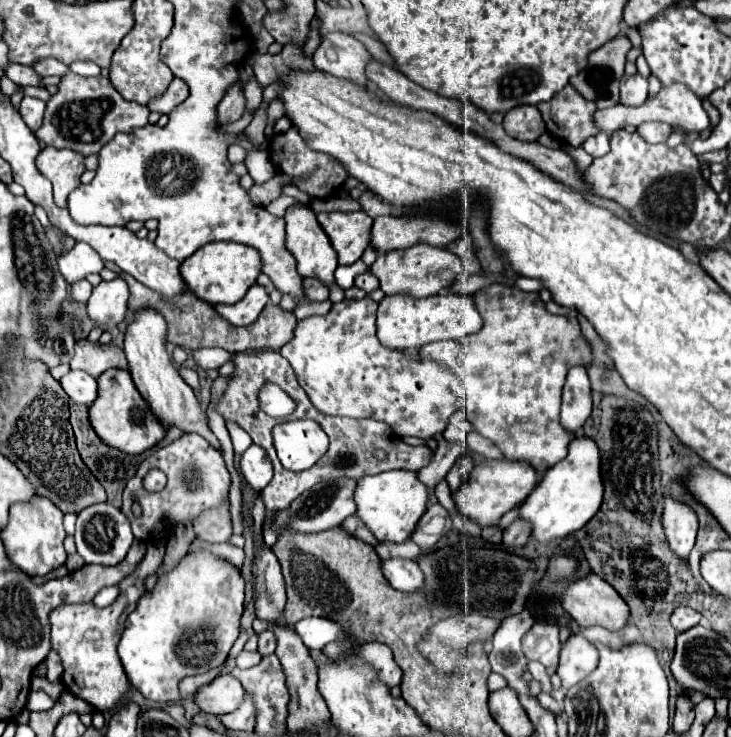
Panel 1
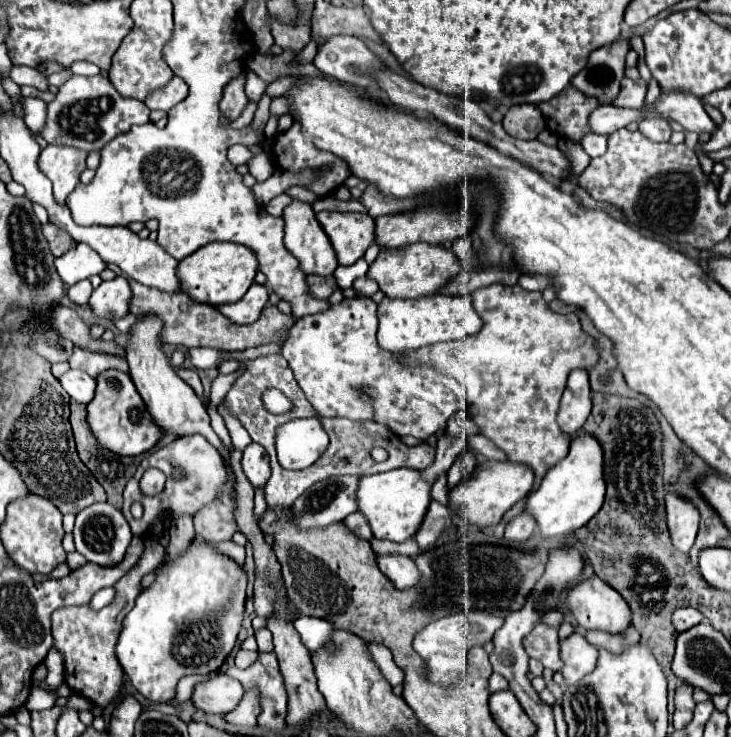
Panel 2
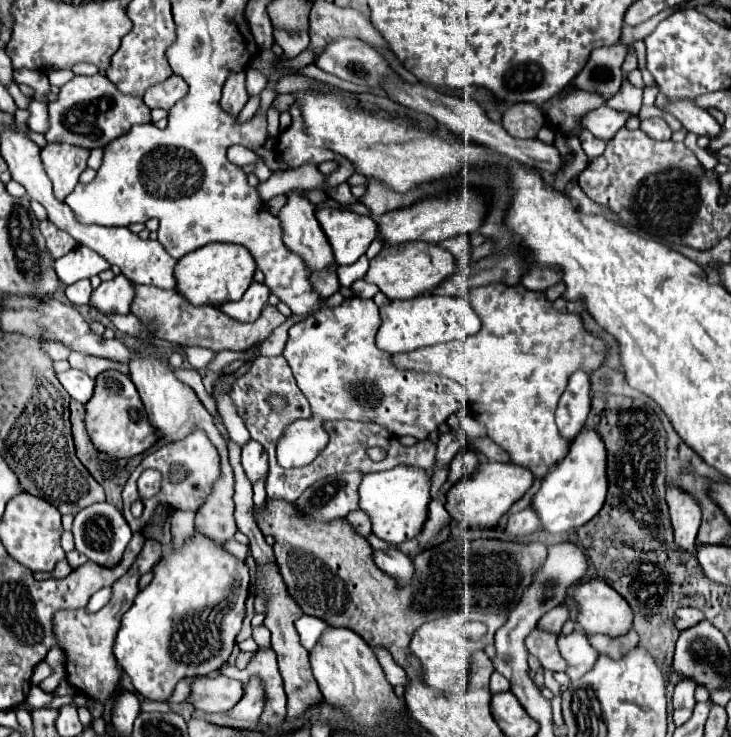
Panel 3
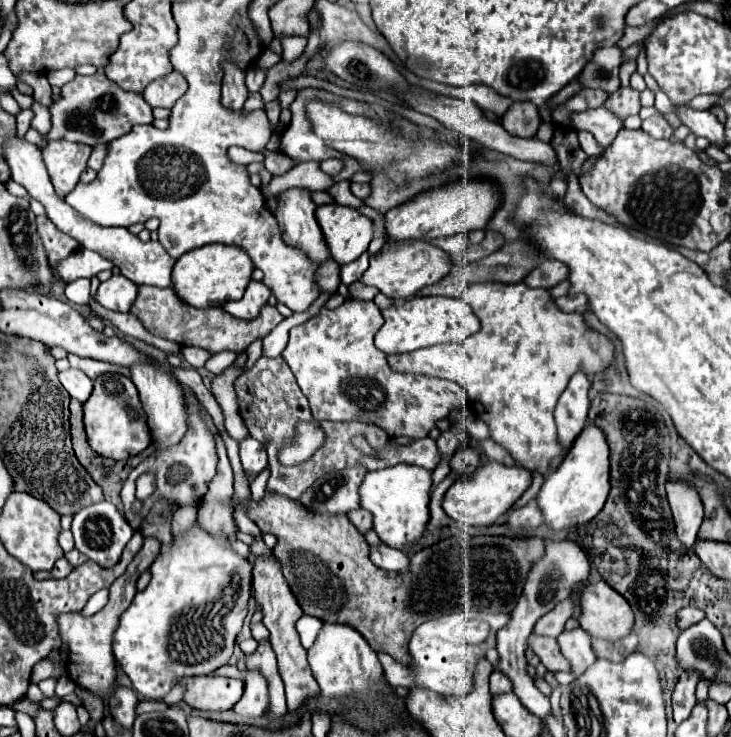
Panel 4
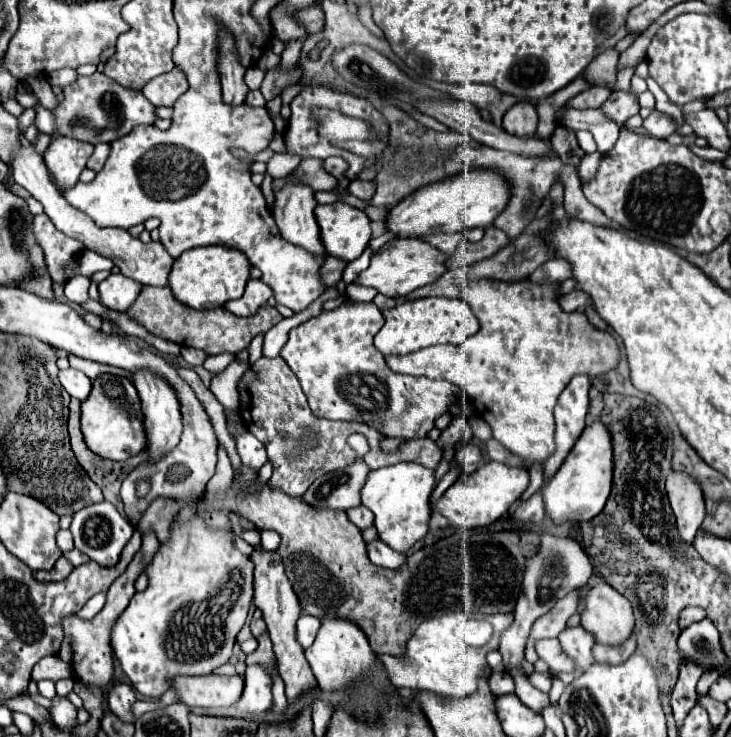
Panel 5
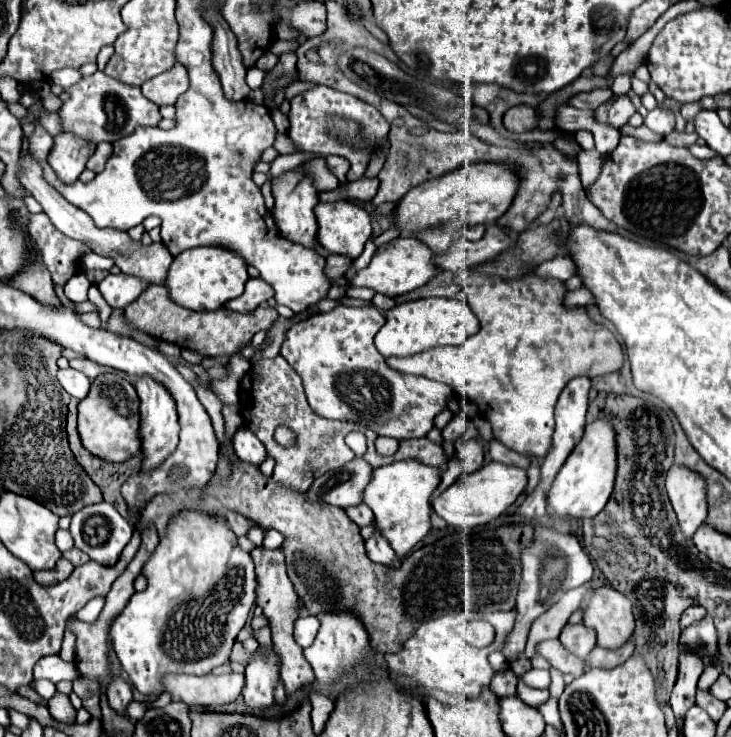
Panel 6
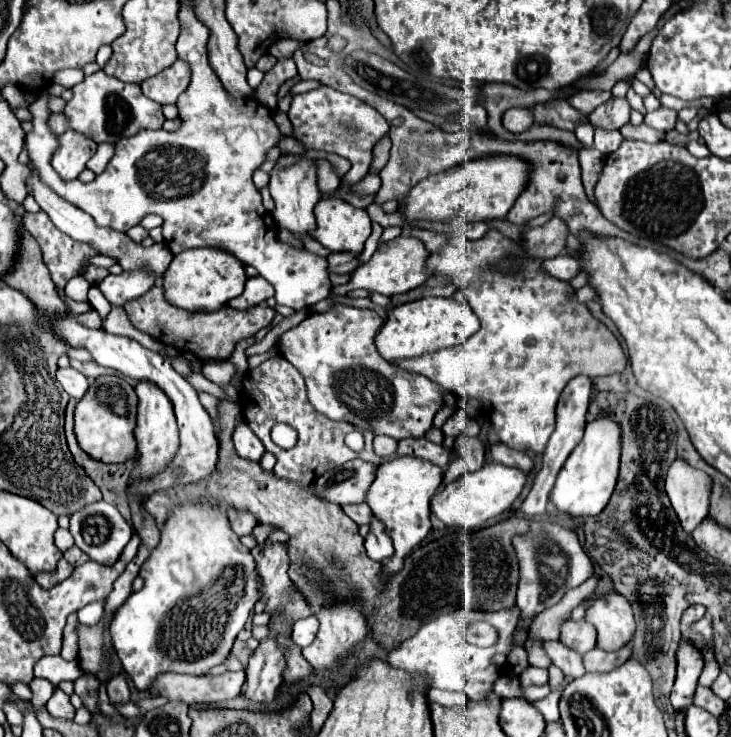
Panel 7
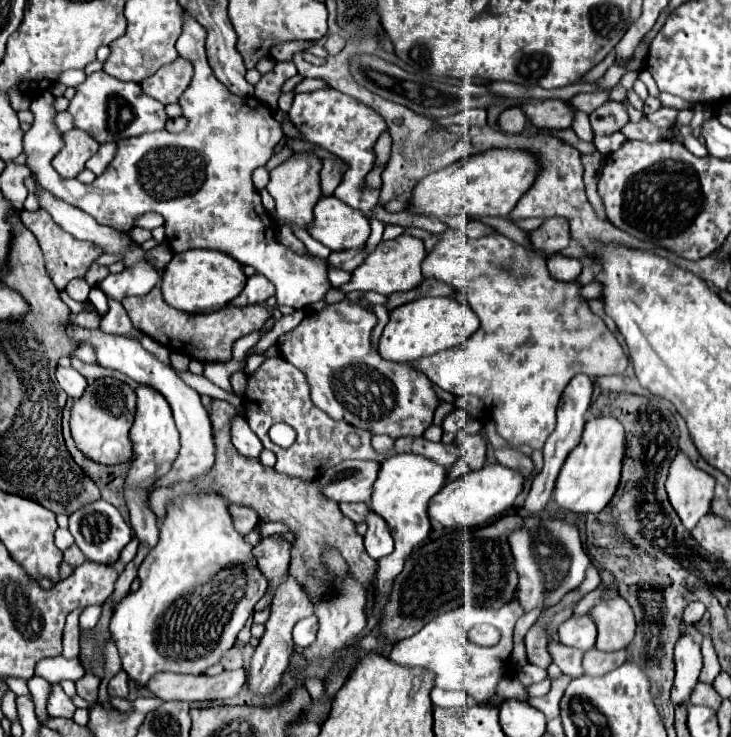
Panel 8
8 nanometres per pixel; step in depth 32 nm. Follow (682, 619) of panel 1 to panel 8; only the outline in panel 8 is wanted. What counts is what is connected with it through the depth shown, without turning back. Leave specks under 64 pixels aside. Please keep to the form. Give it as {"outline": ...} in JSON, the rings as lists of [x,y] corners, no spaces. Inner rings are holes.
{"outline":[[[690,602],[686,608],[684,608],[684,622],[686,624],[696,624],[702,614],[706,612],[706,606],[702,602]]]}

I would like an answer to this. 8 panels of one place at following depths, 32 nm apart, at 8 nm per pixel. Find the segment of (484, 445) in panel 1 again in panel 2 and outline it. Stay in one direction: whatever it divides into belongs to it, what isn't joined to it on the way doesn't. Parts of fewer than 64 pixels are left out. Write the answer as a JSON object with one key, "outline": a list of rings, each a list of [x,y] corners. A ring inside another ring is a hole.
{"outline":[[[482,434],[470,436],[470,438],[468,438],[468,444],[470,444],[470,448],[472,448],[474,452],[480,452],[480,454],[486,456],[488,460],[508,460],[506,454],[504,454],[492,440],[488,440],[488,438],[482,436]]]}

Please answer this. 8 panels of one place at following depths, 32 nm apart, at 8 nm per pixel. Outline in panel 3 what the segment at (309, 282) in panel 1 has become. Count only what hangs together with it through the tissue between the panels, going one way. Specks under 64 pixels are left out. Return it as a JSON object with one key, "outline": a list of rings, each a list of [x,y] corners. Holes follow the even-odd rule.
{"outline":[[[336,266],[326,268],[326,270],[322,270],[322,272],[314,272],[310,280],[312,280],[312,284],[316,286],[316,292],[318,292],[322,298],[332,296],[332,294],[338,292],[338,288],[340,288],[338,276],[336,276]]]}

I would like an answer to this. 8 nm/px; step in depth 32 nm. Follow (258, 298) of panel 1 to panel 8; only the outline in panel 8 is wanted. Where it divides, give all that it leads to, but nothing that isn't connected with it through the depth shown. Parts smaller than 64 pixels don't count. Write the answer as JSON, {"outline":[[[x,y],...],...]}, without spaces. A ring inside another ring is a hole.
{"outline":[[[254,274],[246,280],[244,290],[232,300],[234,306],[248,306],[248,304],[262,304],[266,302],[270,296],[274,296],[274,284],[262,276],[262,274]]]}

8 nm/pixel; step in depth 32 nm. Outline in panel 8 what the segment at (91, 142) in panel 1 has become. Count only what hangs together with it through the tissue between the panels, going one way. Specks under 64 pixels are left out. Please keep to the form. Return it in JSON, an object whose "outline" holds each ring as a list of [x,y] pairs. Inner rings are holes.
{"outline":[[[94,72],[76,86],[76,96],[70,100],[68,112],[74,116],[76,128],[92,134],[100,144],[104,142],[118,142],[122,138],[140,136],[144,132],[164,130],[168,120],[164,104],[146,96],[136,82],[122,82],[106,72]]]}

